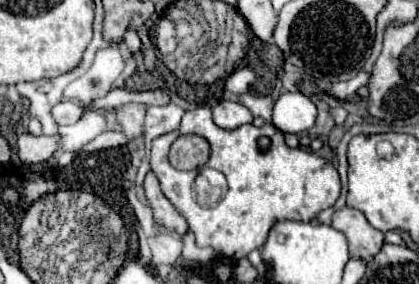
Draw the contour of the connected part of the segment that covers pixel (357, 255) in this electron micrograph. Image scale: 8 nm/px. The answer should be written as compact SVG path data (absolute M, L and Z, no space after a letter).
M342 207L332 215L332 227L342 231L348 239L350 255L354 259L370 259L384 243L384 233L368 225L366 217L358 209Z

